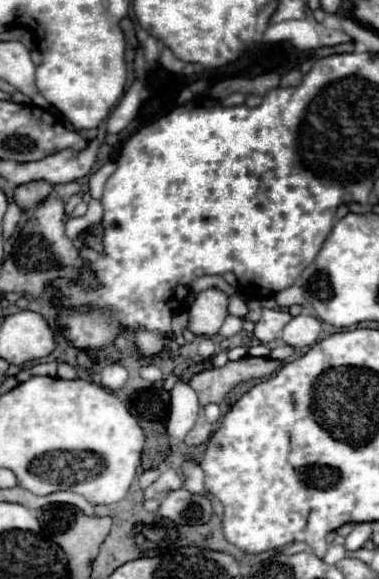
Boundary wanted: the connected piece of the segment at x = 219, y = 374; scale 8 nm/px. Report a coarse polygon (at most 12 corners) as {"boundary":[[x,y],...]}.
{"boundary":[[245,356],[195,374],[189,386],[199,404],[223,402],[239,382],[263,378],[279,366]]}

